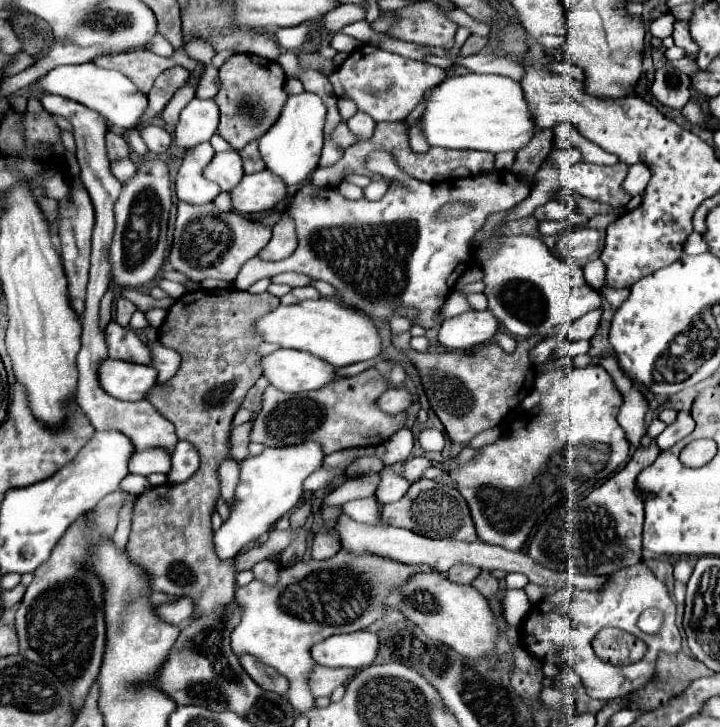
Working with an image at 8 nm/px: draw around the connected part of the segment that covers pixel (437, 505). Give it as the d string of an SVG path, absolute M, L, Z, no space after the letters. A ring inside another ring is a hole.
M427 479L415 481L399 501L383 505L381 519L387 525L403 527L403 529L409 529L413 533L433 537L433 539L443 539L443 537L455 537L459 541L475 541L477 539L475 525L471 521L469 507L467 507L465 499L453 485L445 485L439 481L427 481Z

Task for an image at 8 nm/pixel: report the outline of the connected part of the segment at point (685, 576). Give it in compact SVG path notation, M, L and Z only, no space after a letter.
M681 559L681 561L677 561L677 563L675 563L675 579L677 579L677 581L681 581L681 583L685 583L685 585L687 585L687 581L689 581L691 573L693 573L693 565L691 565L689 561Z

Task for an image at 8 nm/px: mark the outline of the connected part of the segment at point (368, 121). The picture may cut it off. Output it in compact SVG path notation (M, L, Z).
M357 111L351 119L347 119L347 127L349 127L355 135L359 135L361 139L369 139L371 133L373 133L373 129L375 129L375 121L373 121L367 113Z

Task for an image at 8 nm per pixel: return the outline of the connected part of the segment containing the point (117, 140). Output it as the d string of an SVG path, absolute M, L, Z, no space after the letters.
M107 131L105 135L105 141L107 141L107 151L109 151L109 159L121 159L121 157L129 157L129 145L127 141L113 133L113 131Z

